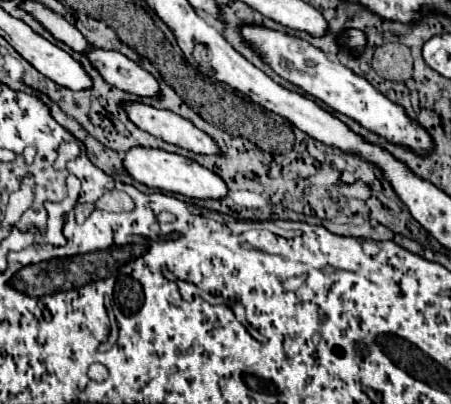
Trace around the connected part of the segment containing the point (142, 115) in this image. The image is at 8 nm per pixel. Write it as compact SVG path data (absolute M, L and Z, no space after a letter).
M125 102L127 116L145 132L181 146L185 150L191 150L195 154L221 154L219 146L213 142L211 136L207 136L203 130L199 130L193 122L161 108L153 108L141 102Z

